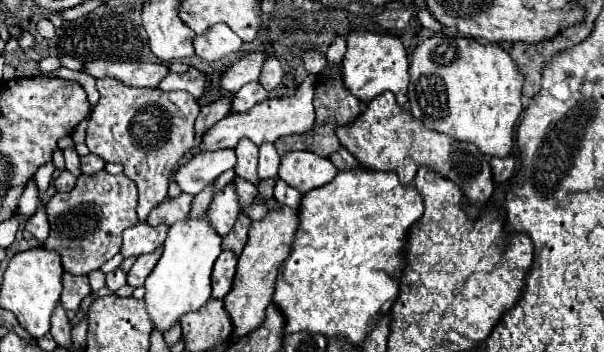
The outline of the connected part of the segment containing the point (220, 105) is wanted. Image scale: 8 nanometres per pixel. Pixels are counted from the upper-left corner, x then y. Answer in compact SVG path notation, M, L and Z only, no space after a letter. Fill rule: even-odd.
M229 93L229 95L221 97L221 99L217 99L217 101L201 107L201 113L199 113L197 121L195 121L195 133L197 133L197 137L203 135L203 129L209 129L215 121L219 121L219 119L223 119L223 117L229 115L231 99L233 99L233 93Z

